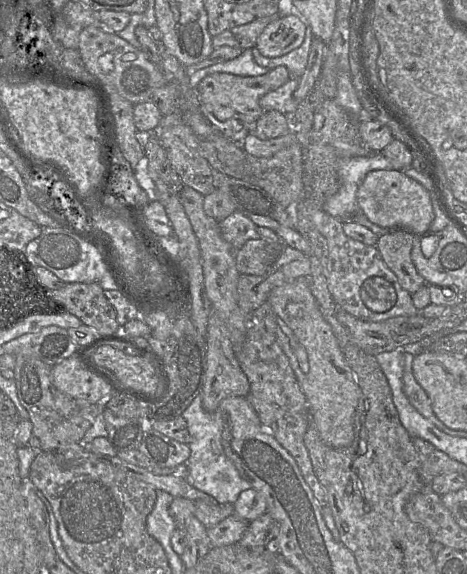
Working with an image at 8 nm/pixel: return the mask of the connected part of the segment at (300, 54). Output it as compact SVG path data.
M306 24L305 37L298 48L281 57L269 58L261 55L257 48L254 47L252 48L253 58L258 65L266 67L269 70L273 70L278 66L284 66L288 69L291 78L300 78L307 65L313 38L311 26Z

